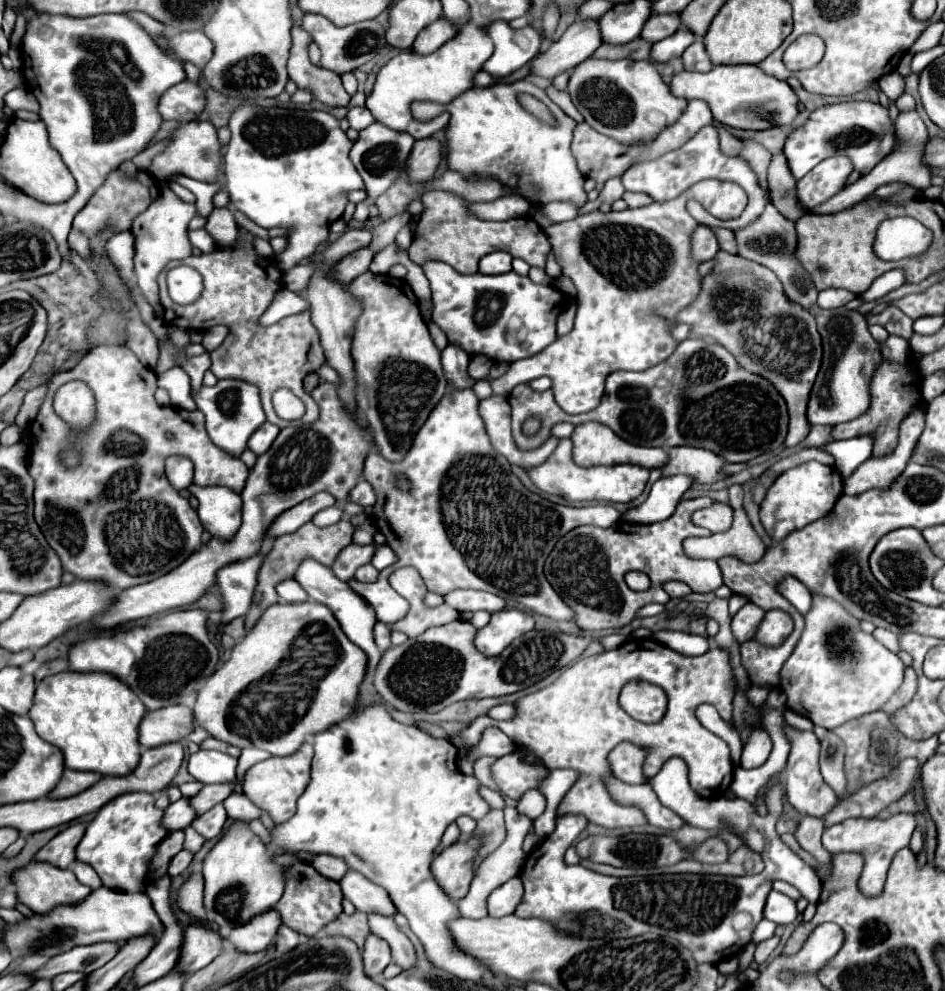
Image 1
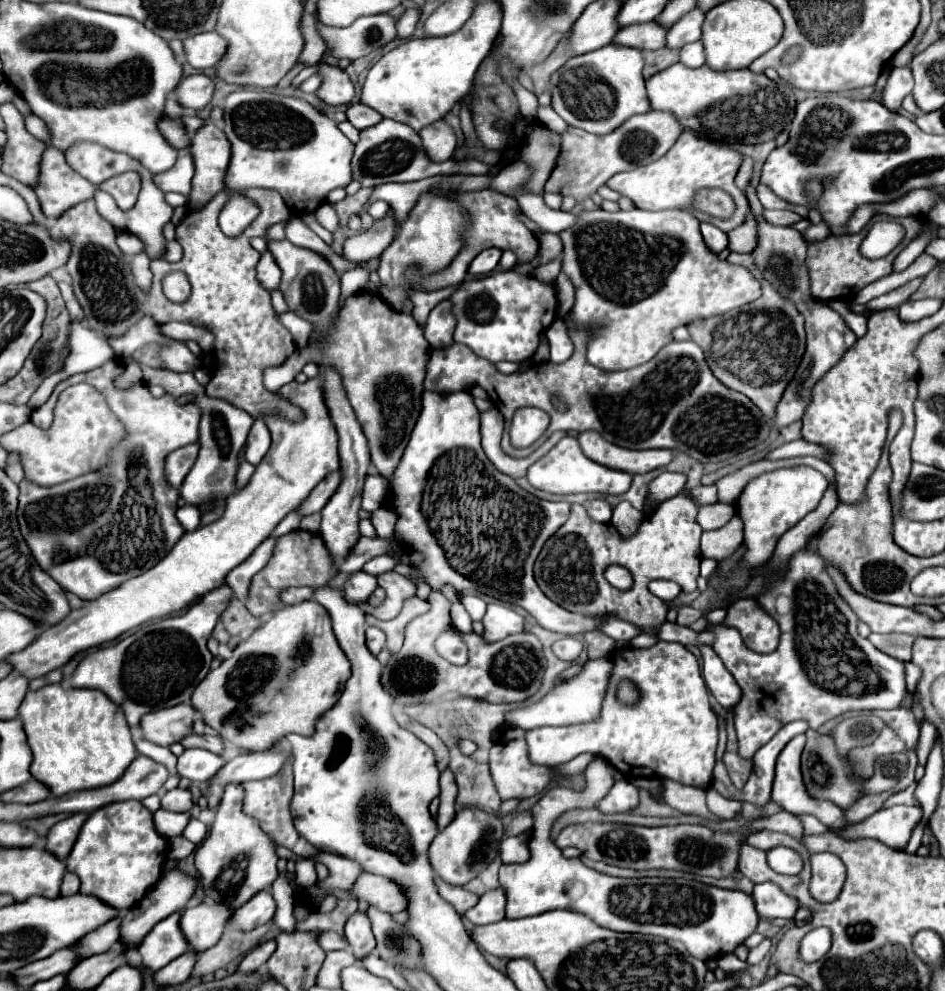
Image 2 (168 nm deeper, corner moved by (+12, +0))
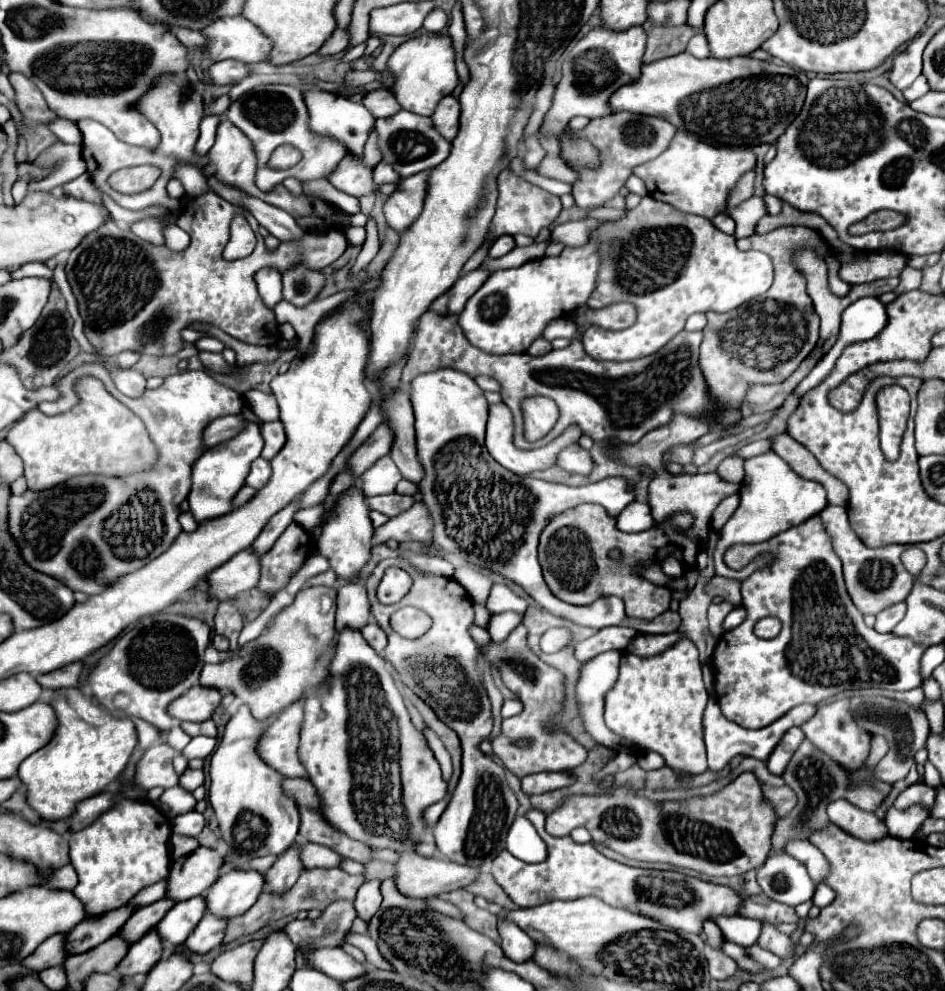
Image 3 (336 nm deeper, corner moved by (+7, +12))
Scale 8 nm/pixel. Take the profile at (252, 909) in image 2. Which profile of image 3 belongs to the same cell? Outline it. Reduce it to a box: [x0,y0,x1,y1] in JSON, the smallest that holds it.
[265,845,303,895]

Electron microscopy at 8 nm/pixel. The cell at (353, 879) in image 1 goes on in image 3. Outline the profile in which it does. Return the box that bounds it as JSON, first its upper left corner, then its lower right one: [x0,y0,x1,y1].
[393,851,479,899]

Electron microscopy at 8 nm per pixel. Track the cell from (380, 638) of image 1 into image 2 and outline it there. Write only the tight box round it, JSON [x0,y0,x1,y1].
[366,627,386,655]

